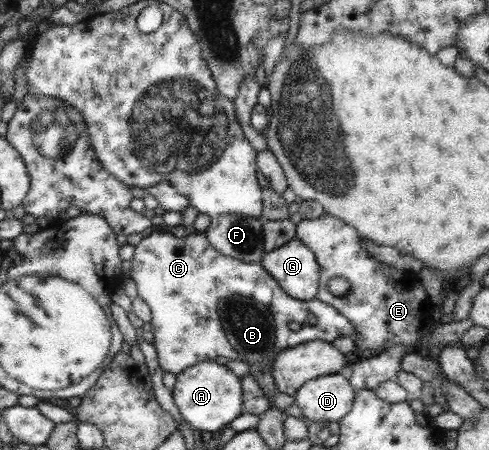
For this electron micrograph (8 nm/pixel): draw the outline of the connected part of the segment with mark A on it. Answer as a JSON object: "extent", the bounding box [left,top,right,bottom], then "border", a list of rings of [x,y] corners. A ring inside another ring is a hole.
{"extent":[170,360,241,434],"border":[[[213,360],[190,365],[181,373],[177,373],[175,385],[170,393],[179,415],[192,430],[217,434],[221,431],[221,427],[225,427],[229,421],[233,421],[241,413],[239,379]]]}

